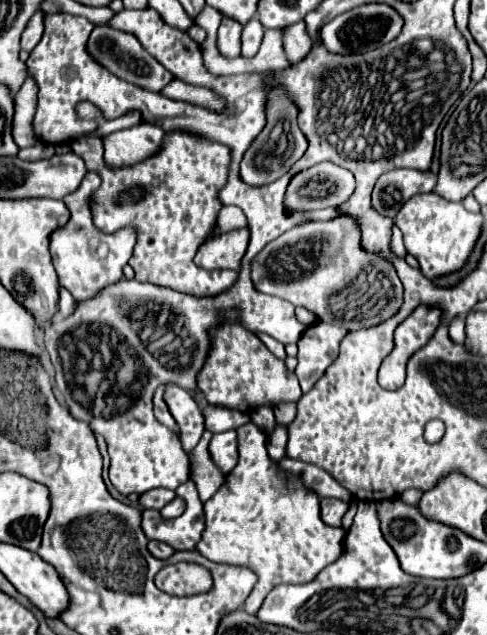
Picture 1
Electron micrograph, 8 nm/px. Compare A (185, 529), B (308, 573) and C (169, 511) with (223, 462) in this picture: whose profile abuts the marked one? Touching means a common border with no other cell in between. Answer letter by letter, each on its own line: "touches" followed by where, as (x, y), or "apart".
A: apart
B: touches (237, 451)
C: apart

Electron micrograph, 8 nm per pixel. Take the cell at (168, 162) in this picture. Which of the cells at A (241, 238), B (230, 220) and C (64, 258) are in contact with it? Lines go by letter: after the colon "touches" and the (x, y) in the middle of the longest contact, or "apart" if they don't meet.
A: touches (209, 269)
B: touches (213, 223)
C: touches (100, 228)

